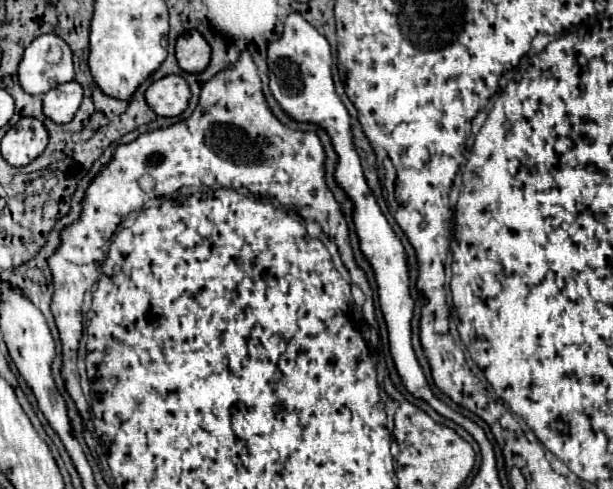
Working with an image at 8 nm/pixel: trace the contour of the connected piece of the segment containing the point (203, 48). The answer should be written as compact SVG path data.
M186 31L176 39L176 59L182 71L202 73L210 63L210 45L198 31Z

